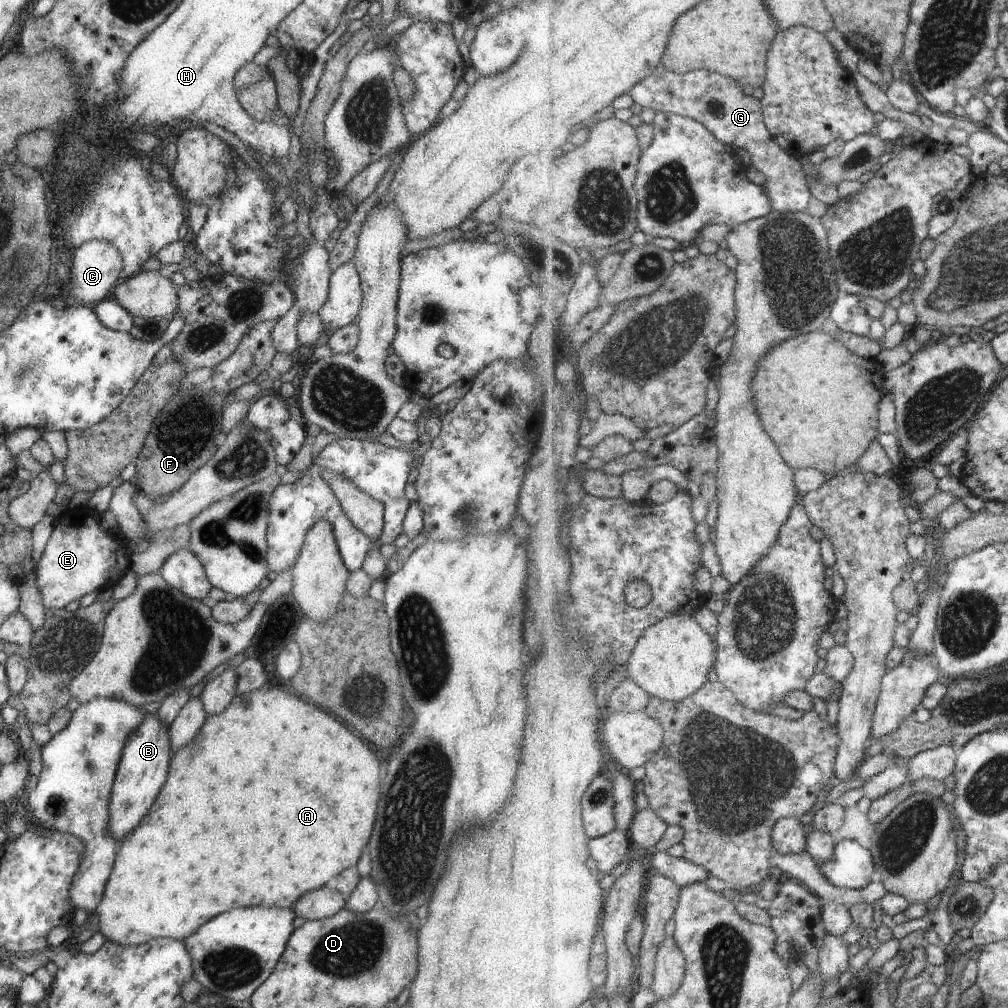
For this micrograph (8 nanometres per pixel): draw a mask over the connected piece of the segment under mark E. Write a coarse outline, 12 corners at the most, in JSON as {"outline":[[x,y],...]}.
{"outline":[[100,508],[54,518],[35,566],[44,608],[112,587],[119,544]]}

